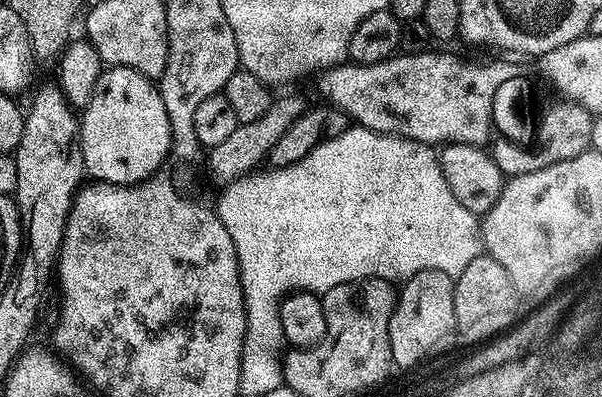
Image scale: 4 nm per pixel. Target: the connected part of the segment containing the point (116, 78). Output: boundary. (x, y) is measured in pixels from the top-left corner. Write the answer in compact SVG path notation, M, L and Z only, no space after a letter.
M111 66L103 69L102 75L96 80L96 84L90 93L90 99L86 106L80 110L80 141L82 143L82 164L85 173L91 179L99 182L111 182L113 186L135 186L139 182L150 177L155 171L162 166L166 160L166 156L170 150L170 125L168 124L168 114L164 112L164 100L160 96L157 85L151 79L145 78L140 72L136 72L132 68L124 68L123 66Z

